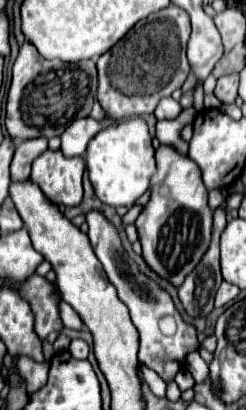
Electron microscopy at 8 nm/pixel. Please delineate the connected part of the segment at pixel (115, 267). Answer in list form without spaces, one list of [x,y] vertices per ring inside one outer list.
[[[91,211],[87,215],[87,225],[89,225],[87,237],[91,241],[91,247],[93,247],[99,263],[103,265],[107,279],[115,285],[117,297],[127,305],[129,317],[139,331],[139,361],[143,365],[147,365],[149,369],[153,369],[161,379],[165,379],[165,381],[173,379],[175,373],[183,367],[185,357],[191,351],[195,351],[199,345],[195,327],[187,325],[181,319],[181,315],[175,309],[167,291],[163,291],[155,281],[151,281],[143,273],[139,273],[133,259],[123,251],[117,229],[99,211]]]

